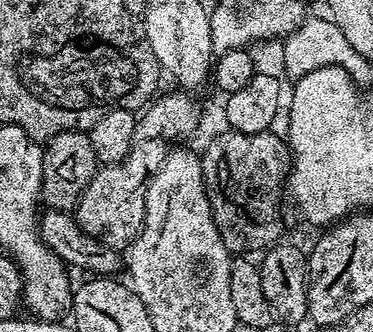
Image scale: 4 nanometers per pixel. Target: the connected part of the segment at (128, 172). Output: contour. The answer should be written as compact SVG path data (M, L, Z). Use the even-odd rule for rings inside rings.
M174 90L168 96L160 95L146 105L145 111L135 121L133 142L129 154L119 164L100 167L83 191L74 218L93 238L105 242L110 248L126 249L137 238L145 222L145 194L147 181L163 165L169 151L167 140L179 140L187 136L199 124L199 108L190 100L188 93Z

